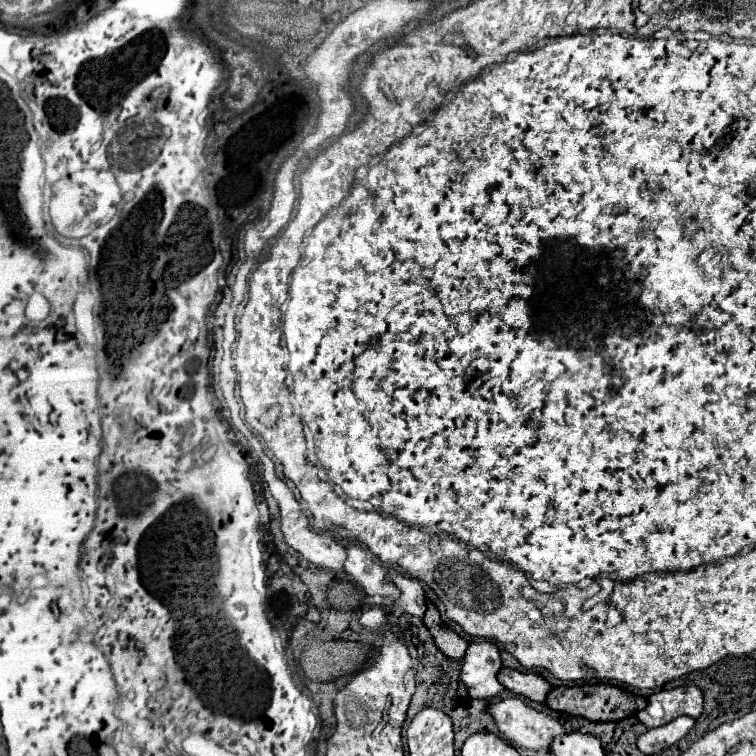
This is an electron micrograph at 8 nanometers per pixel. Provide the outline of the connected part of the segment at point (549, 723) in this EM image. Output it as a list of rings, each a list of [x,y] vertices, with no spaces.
[[[520,698],[498,700],[490,706],[490,714],[494,716],[500,734],[504,734],[518,748],[550,748],[552,740],[564,734],[564,728],[558,720],[530,708]]]

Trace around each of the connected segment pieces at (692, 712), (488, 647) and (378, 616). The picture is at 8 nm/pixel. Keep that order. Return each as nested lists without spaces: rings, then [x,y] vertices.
[[[682,686],[674,690],[660,690],[648,696],[648,706],[636,716],[646,728],[656,728],[678,716],[700,718],[702,704],[702,690],[698,686]]]
[[[472,642],[462,660],[460,678],[468,688],[470,698],[490,700],[504,692],[498,684],[498,672],[502,668],[502,658],[492,642]]]
[[[370,608],[370,612],[364,612],[360,616],[360,624],[370,628],[370,630],[378,630],[384,626],[384,620],[386,620],[386,614],[382,612],[382,608]]]

